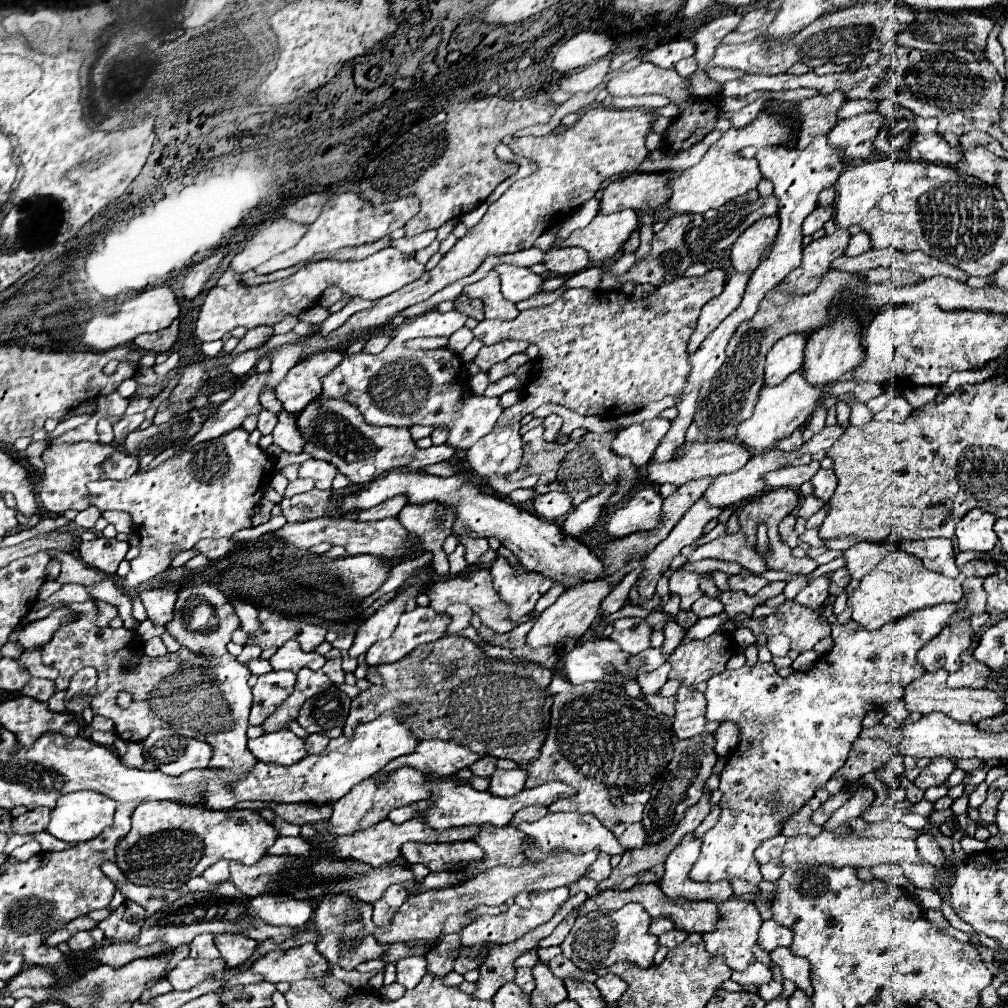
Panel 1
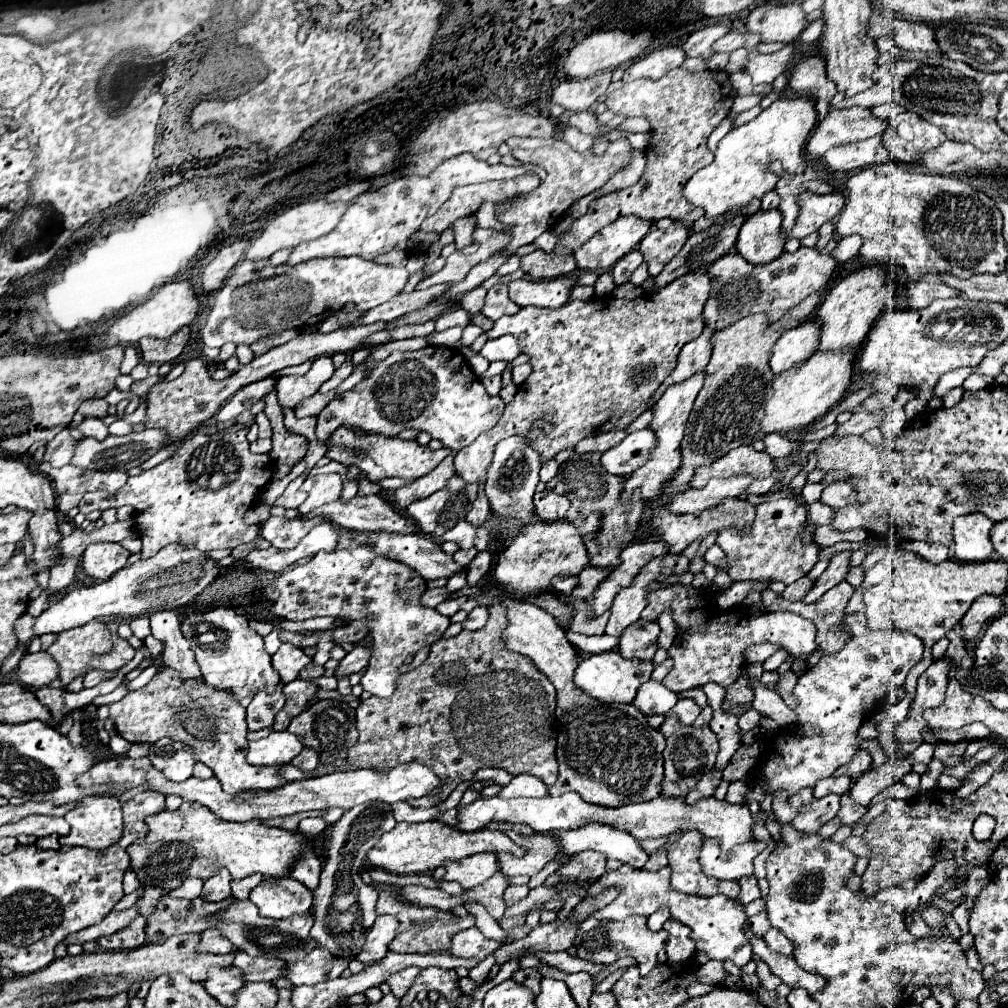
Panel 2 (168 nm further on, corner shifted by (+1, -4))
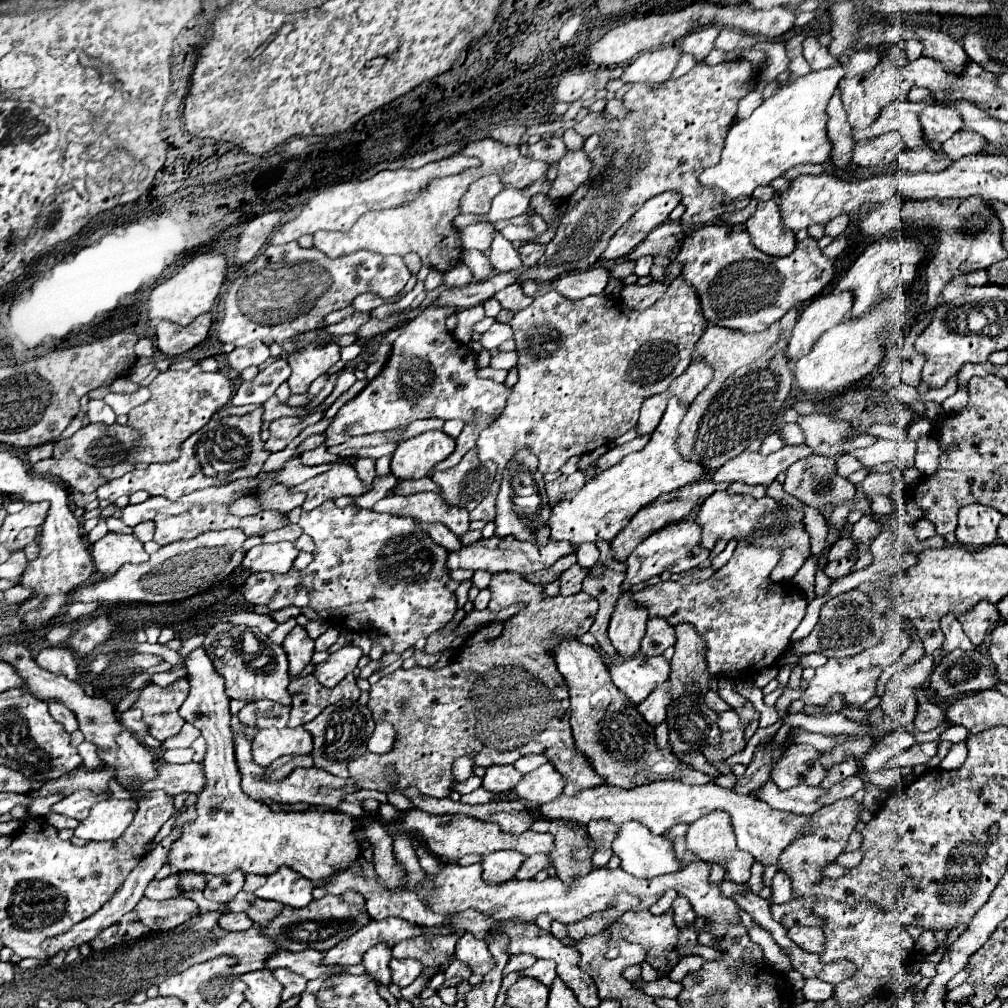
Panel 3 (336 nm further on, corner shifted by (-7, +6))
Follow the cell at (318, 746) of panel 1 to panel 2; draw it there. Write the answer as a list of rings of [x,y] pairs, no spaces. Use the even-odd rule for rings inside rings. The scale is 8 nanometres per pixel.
[[[304,748],[300,752],[300,756],[296,756],[296,760],[292,760],[290,764],[300,768],[302,772],[310,772],[310,770],[314,770],[318,766],[318,754],[314,750],[310,750],[310,748]]]

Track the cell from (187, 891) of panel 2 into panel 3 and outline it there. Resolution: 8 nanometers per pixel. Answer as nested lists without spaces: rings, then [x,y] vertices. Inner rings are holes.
[[[170,874],[164,880],[152,880],[146,888],[146,898],[152,900],[166,900],[166,898],[174,898],[180,896],[182,888],[180,888],[180,876],[178,874]]]

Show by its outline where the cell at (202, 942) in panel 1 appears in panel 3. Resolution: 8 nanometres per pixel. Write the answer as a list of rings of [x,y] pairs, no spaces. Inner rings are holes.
[[[222,914],[220,916],[220,928],[230,930],[230,932],[240,932],[240,930],[248,930],[254,922],[246,916],[246,914]]]

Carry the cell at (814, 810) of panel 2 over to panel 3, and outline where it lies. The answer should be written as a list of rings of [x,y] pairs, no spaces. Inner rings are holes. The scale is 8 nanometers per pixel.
[[[766,782],[762,788],[760,788],[760,800],[768,802],[772,808],[776,810],[784,810],[784,812],[792,812],[792,814],[804,814],[804,816],[810,816],[812,812],[820,810],[822,804],[818,802],[822,796],[826,796],[828,790],[816,786],[806,786],[806,784],[800,784],[800,786],[794,786],[792,790],[778,790],[776,784],[772,782]]]

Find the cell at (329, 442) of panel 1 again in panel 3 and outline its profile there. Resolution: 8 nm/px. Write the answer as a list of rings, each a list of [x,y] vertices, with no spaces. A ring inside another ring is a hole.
[[[424,432],[396,446],[390,470],[396,478],[422,478],[428,476],[434,464],[446,460],[454,452],[454,438],[444,432]]]

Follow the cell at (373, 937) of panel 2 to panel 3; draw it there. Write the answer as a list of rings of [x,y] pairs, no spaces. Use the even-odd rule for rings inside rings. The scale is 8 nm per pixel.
[[[376,944],[372,946],[366,954],[364,954],[364,968],[366,972],[370,972],[376,980],[380,980],[382,984],[390,984],[390,960],[392,960],[392,948],[388,944]]]

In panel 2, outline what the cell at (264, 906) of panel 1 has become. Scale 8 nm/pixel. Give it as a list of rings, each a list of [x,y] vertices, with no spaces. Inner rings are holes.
[[[266,878],[250,892],[262,916],[284,920],[312,908],[312,892],[294,878]]]

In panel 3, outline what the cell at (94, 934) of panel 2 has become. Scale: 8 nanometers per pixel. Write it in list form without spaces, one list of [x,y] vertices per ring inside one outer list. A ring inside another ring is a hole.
[[[142,898],[134,908],[138,920],[146,924],[152,932],[166,932],[170,928],[180,926],[198,914],[198,904],[186,898],[172,900],[150,900]]]

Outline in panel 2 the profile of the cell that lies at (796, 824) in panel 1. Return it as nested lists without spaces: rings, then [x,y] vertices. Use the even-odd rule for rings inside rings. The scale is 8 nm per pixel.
[[[802,788],[800,792],[796,792],[792,796],[776,796],[772,802],[772,812],[776,814],[778,822],[790,824],[792,818],[800,812],[800,808],[810,804],[812,800],[814,800],[812,788]],[[784,798],[788,798],[788,800],[784,800]]]

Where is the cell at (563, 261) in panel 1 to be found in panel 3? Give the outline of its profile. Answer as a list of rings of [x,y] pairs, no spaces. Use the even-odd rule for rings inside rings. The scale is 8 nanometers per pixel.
[[[524,244],[518,252],[520,252],[520,258],[524,262],[524,268],[530,268],[530,266],[536,266],[538,260],[544,256],[544,250],[546,246],[544,244]]]

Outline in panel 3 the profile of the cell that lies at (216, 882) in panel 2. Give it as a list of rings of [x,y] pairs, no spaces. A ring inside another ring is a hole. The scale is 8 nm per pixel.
[[[240,870],[224,876],[214,876],[208,880],[204,896],[216,902],[230,902],[242,890],[242,884],[244,884],[244,874]]]

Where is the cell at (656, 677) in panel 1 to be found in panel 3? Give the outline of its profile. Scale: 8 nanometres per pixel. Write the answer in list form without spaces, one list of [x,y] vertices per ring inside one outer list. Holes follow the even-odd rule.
[[[666,680],[660,686],[656,686],[642,704],[638,704],[638,710],[640,714],[644,714],[644,720],[650,726],[656,726],[666,718],[666,708],[670,702],[672,702],[672,686]]]

